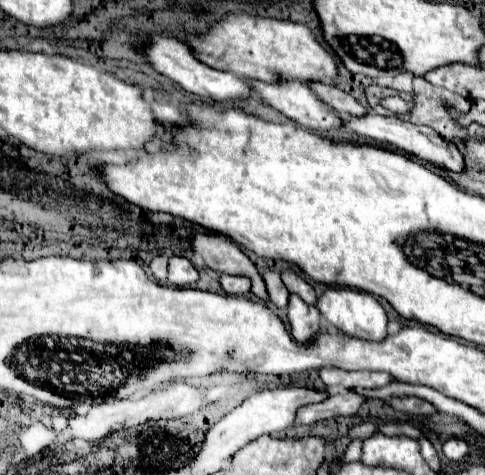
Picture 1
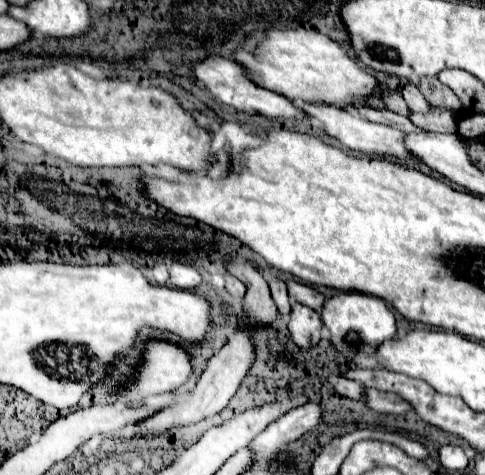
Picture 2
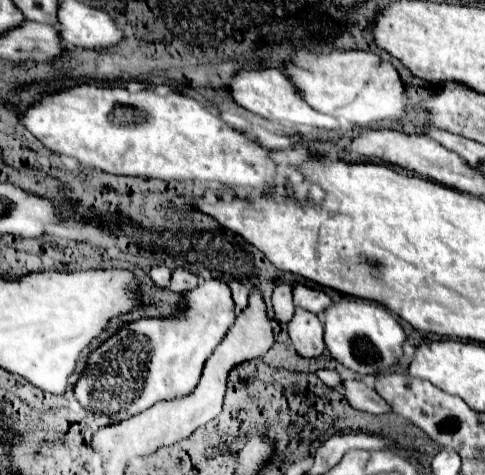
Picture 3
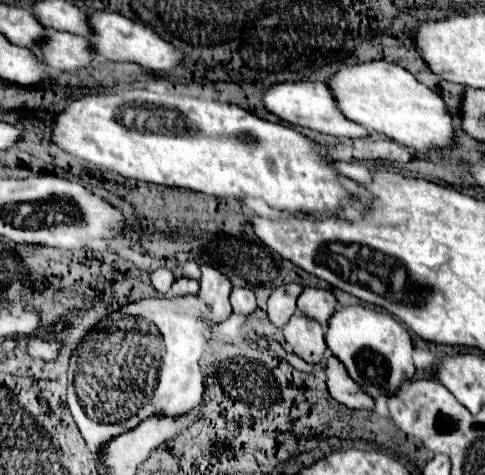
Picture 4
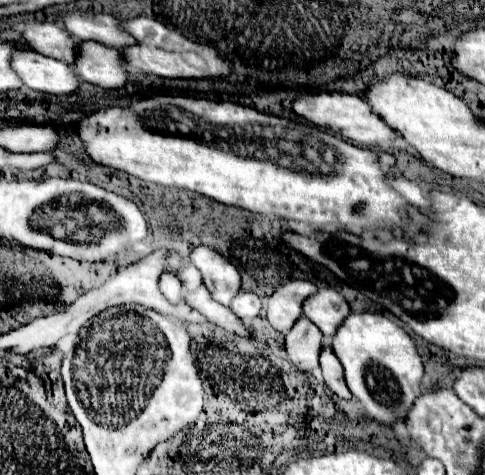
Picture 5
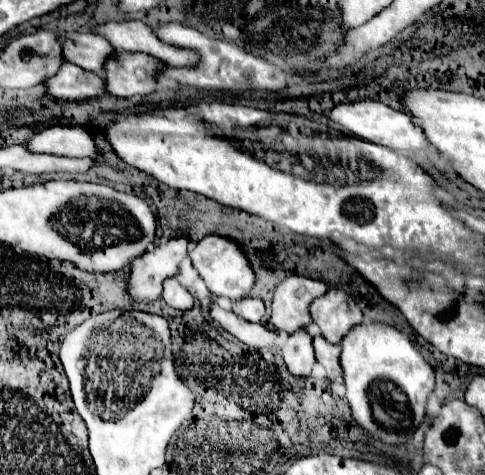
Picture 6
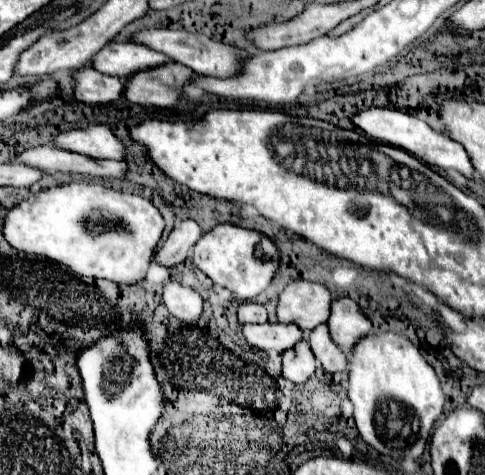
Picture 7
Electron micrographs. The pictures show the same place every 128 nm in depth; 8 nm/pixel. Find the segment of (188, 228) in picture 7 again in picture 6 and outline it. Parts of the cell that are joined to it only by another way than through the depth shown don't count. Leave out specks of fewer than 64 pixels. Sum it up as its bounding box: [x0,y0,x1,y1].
[126,236,188,300]

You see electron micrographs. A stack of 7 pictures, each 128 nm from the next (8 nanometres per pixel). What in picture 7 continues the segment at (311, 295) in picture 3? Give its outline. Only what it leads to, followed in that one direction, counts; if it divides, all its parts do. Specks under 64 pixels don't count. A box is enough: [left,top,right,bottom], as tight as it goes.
[328,298,372,350]

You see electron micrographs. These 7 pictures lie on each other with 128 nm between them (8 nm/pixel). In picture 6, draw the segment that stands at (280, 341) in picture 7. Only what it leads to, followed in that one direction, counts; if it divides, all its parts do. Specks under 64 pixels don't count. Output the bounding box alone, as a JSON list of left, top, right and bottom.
[210,303,278,348]

